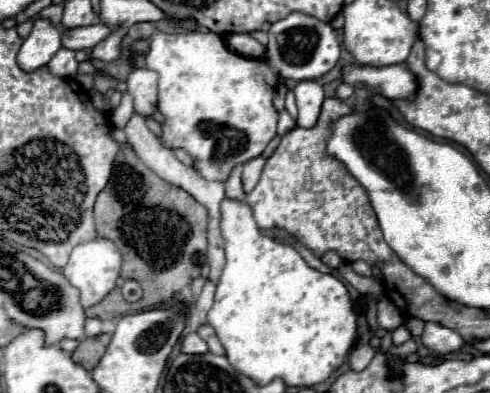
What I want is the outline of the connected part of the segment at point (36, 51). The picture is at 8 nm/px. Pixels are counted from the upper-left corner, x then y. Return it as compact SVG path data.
M36 19L32 33L24 39L18 51L16 61L22 71L36 71L44 67L60 47L60 31L50 21Z

